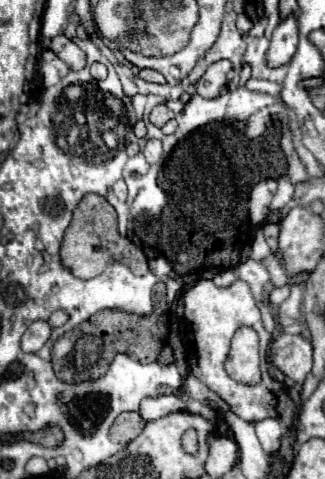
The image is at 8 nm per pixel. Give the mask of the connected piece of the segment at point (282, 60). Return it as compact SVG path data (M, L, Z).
M290 14L274 28L270 50L266 54L268 66L276 68L282 64L288 64L290 58L294 56L296 48L298 48L298 18L294 14Z

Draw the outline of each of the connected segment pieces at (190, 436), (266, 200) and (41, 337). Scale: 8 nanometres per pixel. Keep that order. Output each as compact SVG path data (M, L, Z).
M193 429L184 432L184 436L182 436L182 446L184 446L184 450L186 450L188 454L196 454L196 452L198 452L198 436L196 436L196 432L194 432Z
M266 178L256 184L249 198L249 218L253 225L262 224L269 215L269 204L277 190L277 181Z
M34 322L22 336L22 350L24 352L38 352L50 338L52 328L48 322Z

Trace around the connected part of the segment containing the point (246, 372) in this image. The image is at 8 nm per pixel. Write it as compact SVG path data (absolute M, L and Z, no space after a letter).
M240 328L230 346L226 358L226 372L230 378L242 384L260 384L260 354L258 354L258 336L250 328Z

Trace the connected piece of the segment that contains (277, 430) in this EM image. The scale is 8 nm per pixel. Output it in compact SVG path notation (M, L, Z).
M266 418L266 420L260 420L256 424L256 436L258 436L264 452L274 456L280 450L280 440L284 436L284 428L280 426L278 420Z

